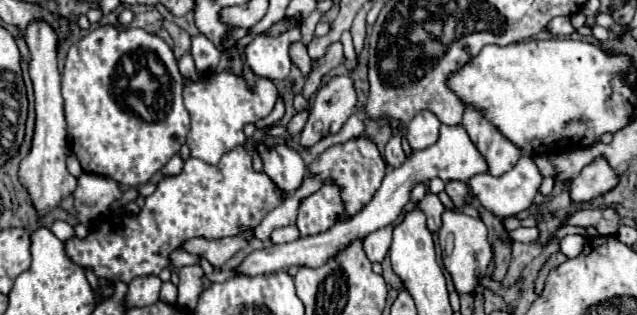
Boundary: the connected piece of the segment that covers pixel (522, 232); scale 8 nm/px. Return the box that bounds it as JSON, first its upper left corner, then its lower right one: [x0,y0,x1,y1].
[508,227,538,243]

